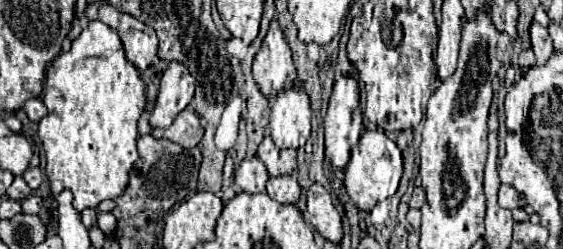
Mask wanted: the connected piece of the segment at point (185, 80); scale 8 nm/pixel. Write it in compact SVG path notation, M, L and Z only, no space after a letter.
M169 64L161 78L155 110L149 116L151 128L169 128L179 112L191 102L195 84L183 64Z

